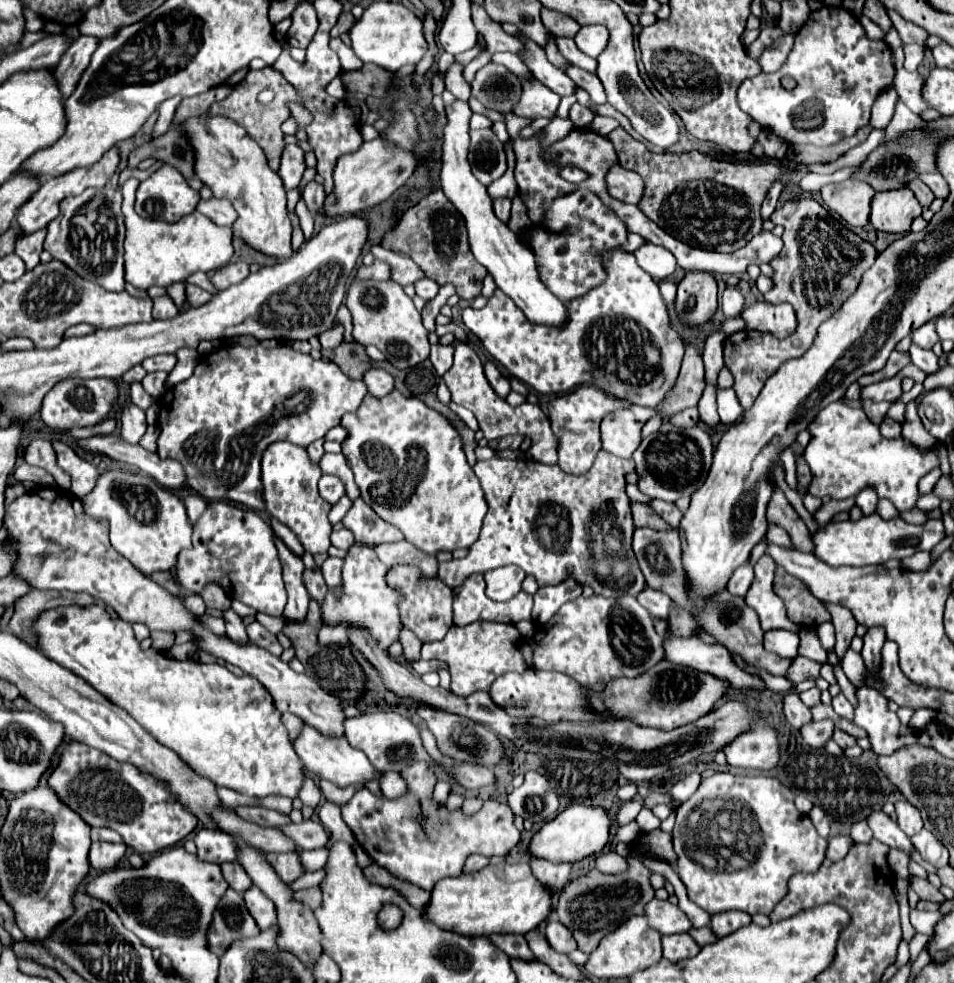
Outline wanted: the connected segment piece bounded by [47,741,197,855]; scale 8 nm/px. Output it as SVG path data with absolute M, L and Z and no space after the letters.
M71 743L49 781L63 803L75 809L91 827L115 829L133 851L157 853L183 841L195 827L197 819L169 793L165 785L151 775L143 775L129 763L119 763L83 743Z

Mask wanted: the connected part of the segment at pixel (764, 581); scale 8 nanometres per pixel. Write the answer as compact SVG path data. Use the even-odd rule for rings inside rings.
M763 555L755 563L755 579L745 595L745 603L757 611L763 631L767 629L786 629L798 632L799 626L786 615L783 599L773 591L773 569L775 561L769 555Z

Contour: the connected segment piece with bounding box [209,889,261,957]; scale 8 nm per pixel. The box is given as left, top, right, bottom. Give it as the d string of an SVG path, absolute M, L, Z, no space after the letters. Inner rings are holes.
M227 889L211 921L211 951L221 957L231 947L231 943L245 937L257 937L259 933L261 931L251 913L247 911L243 897L235 889Z

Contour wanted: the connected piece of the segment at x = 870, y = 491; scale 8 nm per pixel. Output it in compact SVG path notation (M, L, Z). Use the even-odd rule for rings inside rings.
M872 487L865 488L855 498L857 505L863 512L863 515L870 515L876 511L878 497L876 491Z

